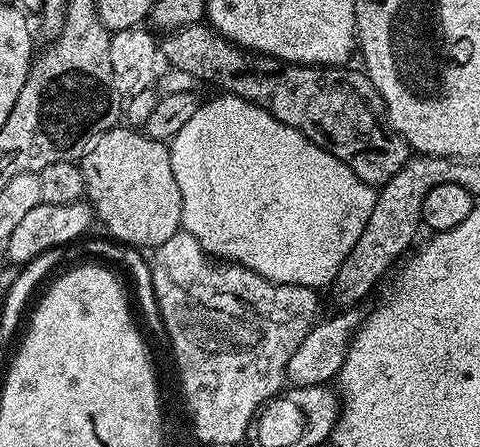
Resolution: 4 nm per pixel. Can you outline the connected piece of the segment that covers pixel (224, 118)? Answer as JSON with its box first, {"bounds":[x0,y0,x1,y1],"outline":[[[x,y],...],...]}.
{"bounds":[169,95,377,287],"outline":[[[219,95],[212,101],[204,100],[197,111],[193,111],[193,119],[177,131],[177,135],[172,137],[169,142],[171,151],[171,162],[173,163],[173,175],[177,179],[177,187],[181,191],[181,203],[183,204],[183,224],[182,228],[186,232],[193,234],[197,243],[215,259],[222,259],[227,263],[234,263],[243,266],[244,269],[253,271],[270,281],[276,281],[282,285],[305,285],[308,287],[330,286],[335,280],[335,272],[339,269],[339,264],[347,256],[343,254],[343,249],[347,245],[355,245],[351,242],[351,237],[359,237],[373,211],[373,203],[377,196],[376,190],[353,175],[341,159],[329,155],[321,147],[317,147],[305,135],[298,133],[293,127],[273,119],[269,111],[257,107],[252,101],[246,101],[234,95]]]}

